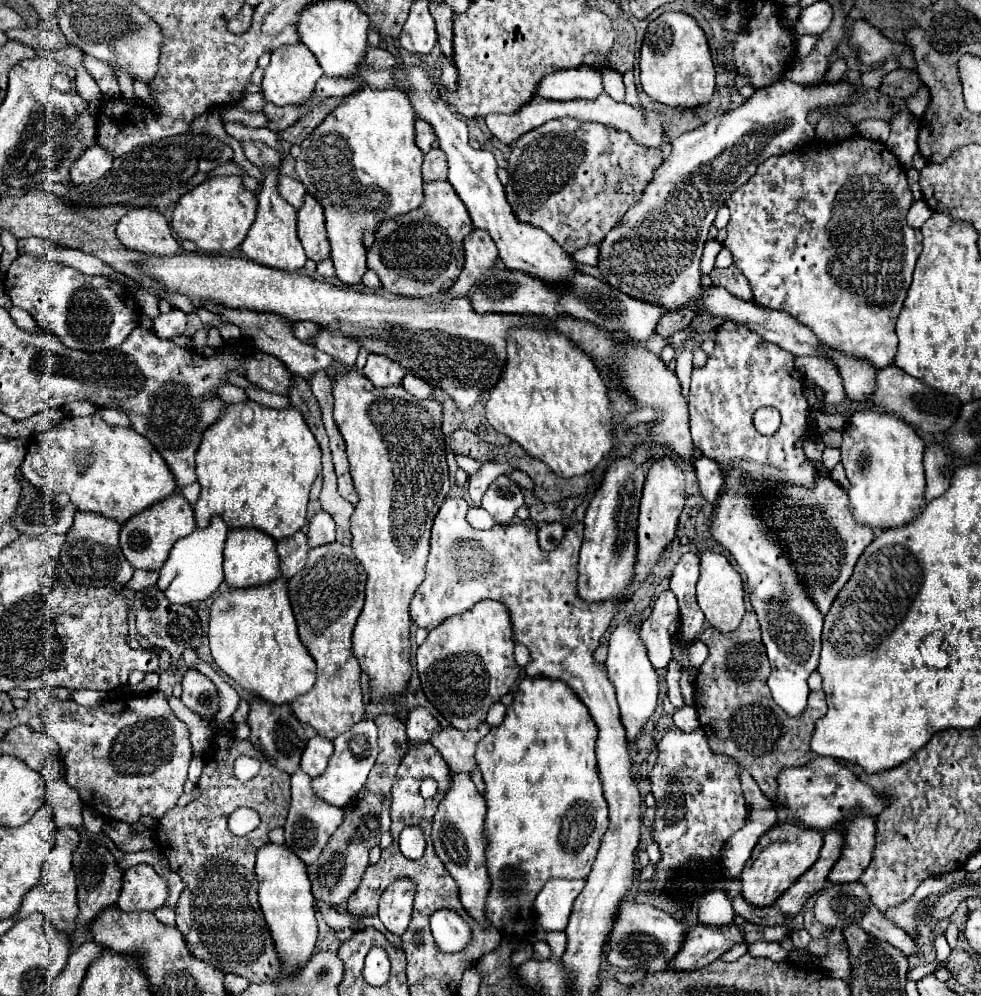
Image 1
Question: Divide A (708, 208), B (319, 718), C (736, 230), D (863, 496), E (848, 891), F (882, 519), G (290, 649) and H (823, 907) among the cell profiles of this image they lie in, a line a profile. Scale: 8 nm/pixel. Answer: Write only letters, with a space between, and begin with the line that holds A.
A
B
C
D F
E H
G

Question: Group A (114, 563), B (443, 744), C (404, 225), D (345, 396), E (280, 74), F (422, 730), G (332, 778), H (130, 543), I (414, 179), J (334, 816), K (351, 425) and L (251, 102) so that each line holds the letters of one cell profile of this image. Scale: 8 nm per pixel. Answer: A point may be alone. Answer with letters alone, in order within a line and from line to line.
A
B
C
D K
E
F
G
H
I
J
L

